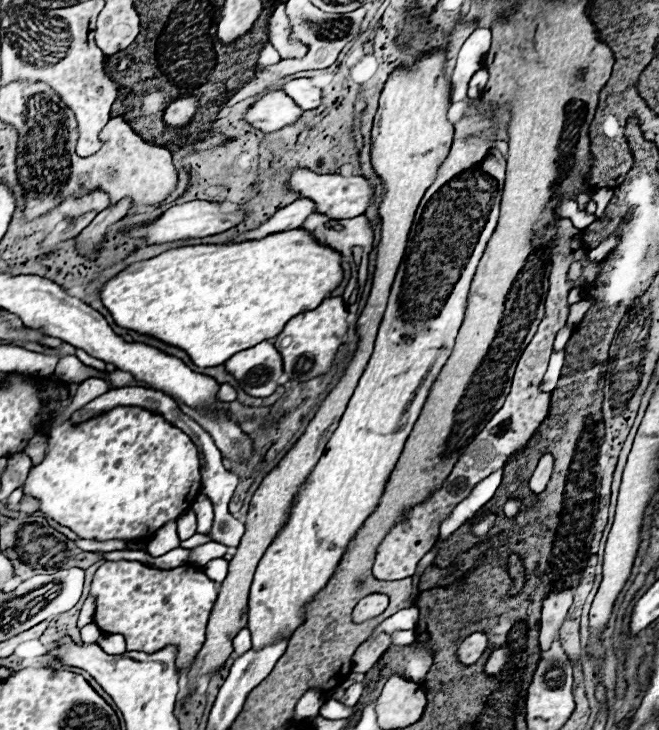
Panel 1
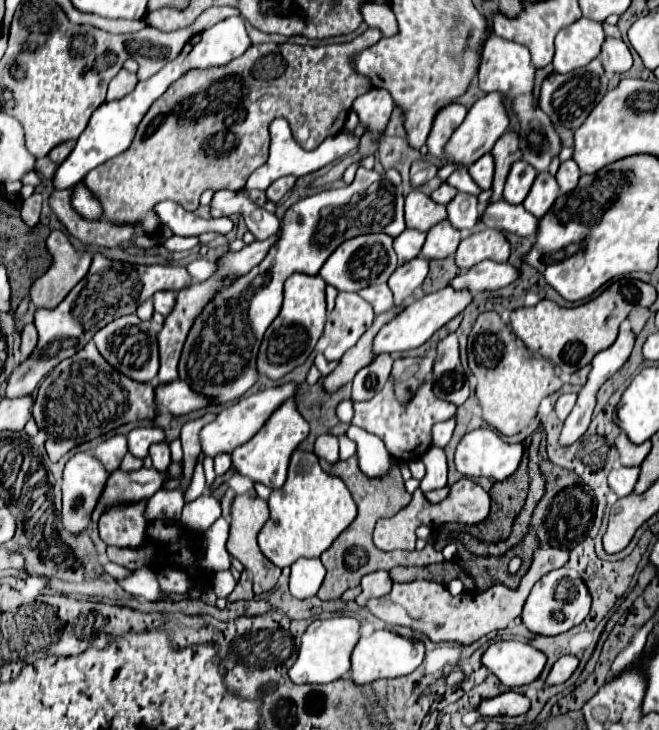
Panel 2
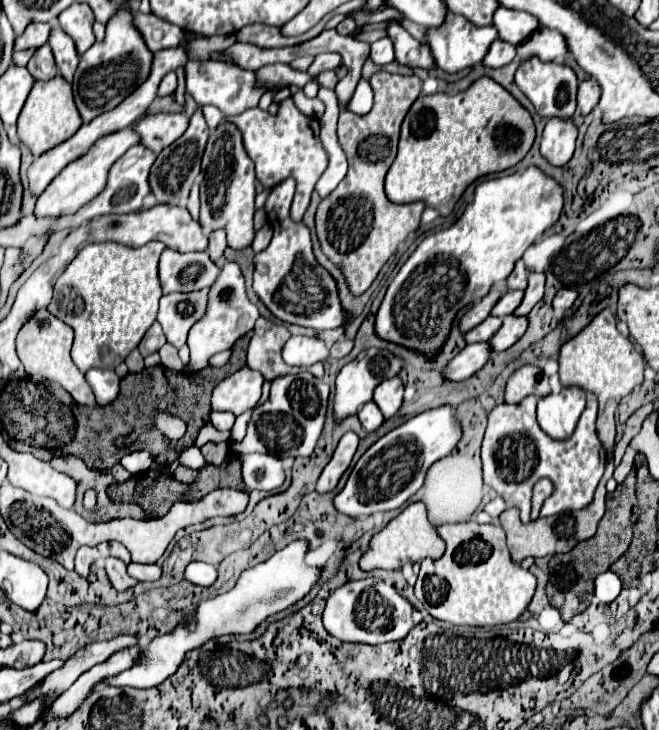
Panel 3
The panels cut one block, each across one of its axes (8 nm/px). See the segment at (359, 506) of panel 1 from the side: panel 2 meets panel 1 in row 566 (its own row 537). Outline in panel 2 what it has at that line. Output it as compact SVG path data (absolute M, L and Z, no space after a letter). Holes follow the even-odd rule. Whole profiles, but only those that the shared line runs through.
M294 452L290 456L288 478L280 490L272 490L268 498L270 518L258 532L258 546L262 554L278 568L290 566L298 558L320 556L334 538L350 526L356 514L356 504L346 484L330 476L318 464L314 452Z

